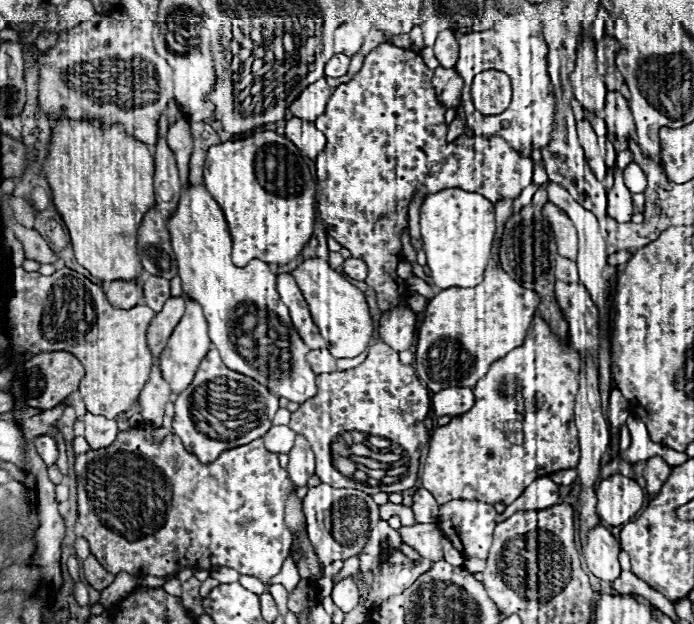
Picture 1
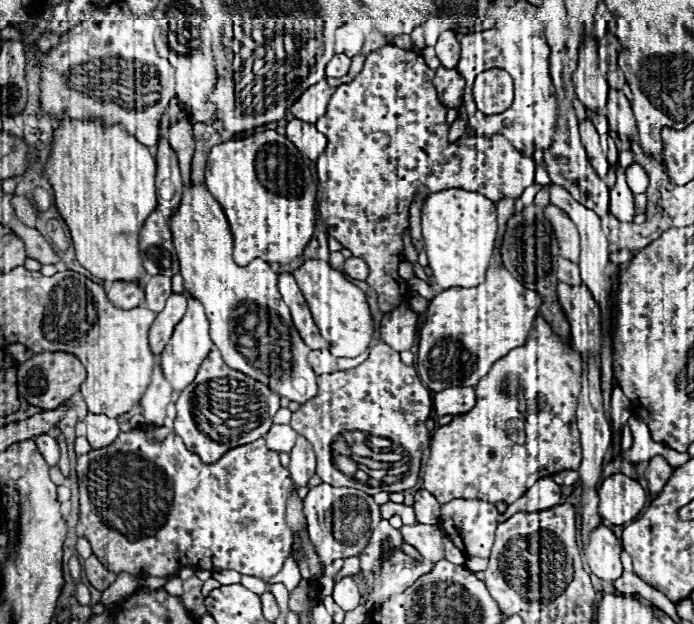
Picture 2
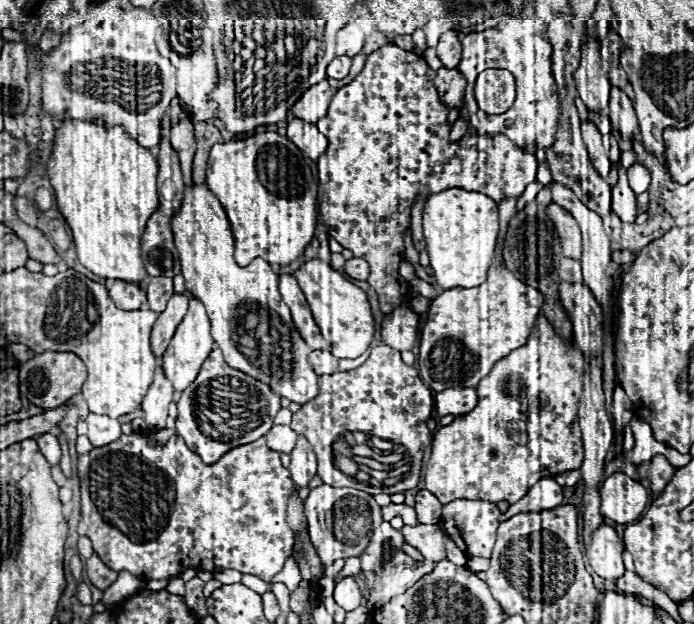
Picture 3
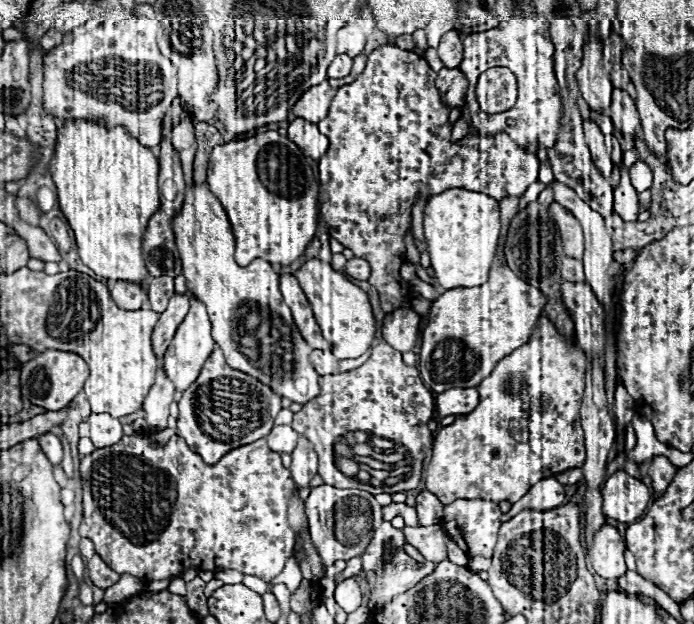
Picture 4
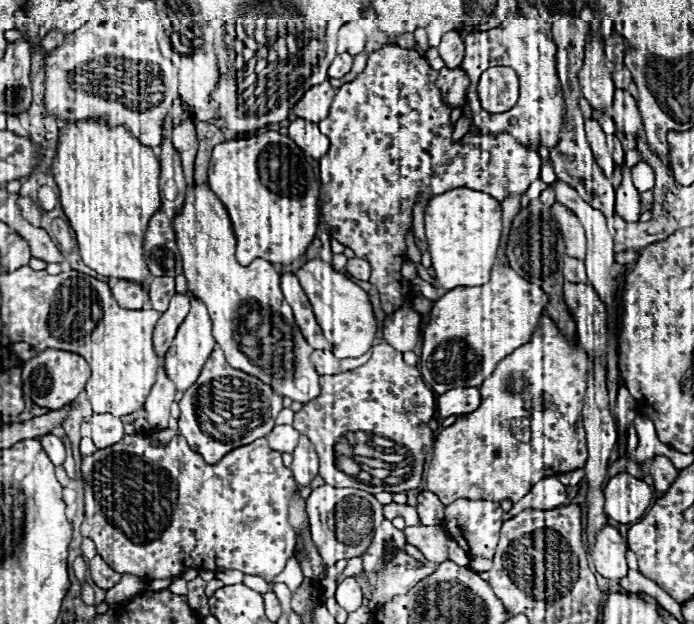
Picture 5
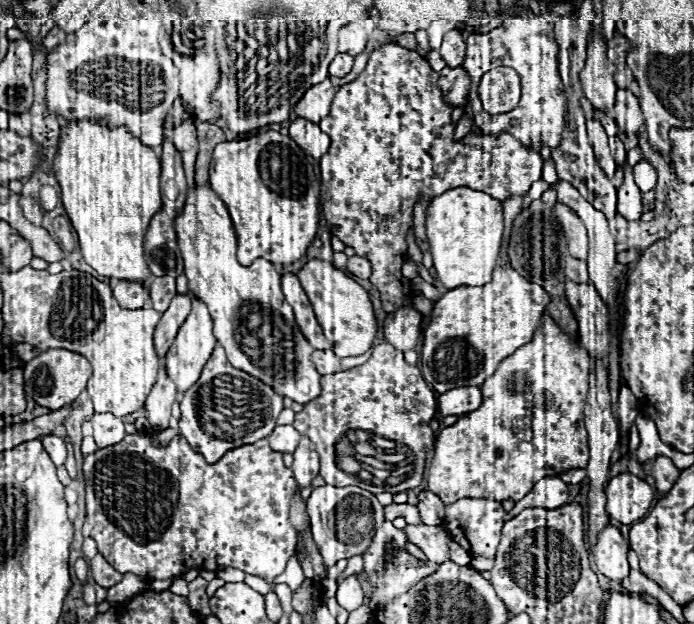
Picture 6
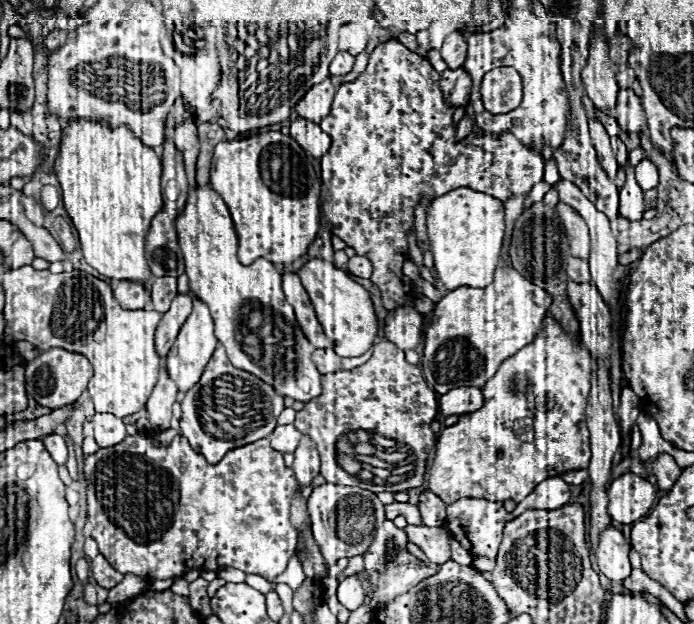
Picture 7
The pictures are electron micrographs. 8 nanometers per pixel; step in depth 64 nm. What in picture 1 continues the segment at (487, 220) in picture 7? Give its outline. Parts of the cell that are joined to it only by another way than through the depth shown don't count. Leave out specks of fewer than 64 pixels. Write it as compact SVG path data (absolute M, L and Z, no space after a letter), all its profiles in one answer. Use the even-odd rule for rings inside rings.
M460 188L428 194L420 208L420 228L424 242L422 248L428 256L428 268L438 288L472 288L482 282L496 230L494 204L490 200Z

